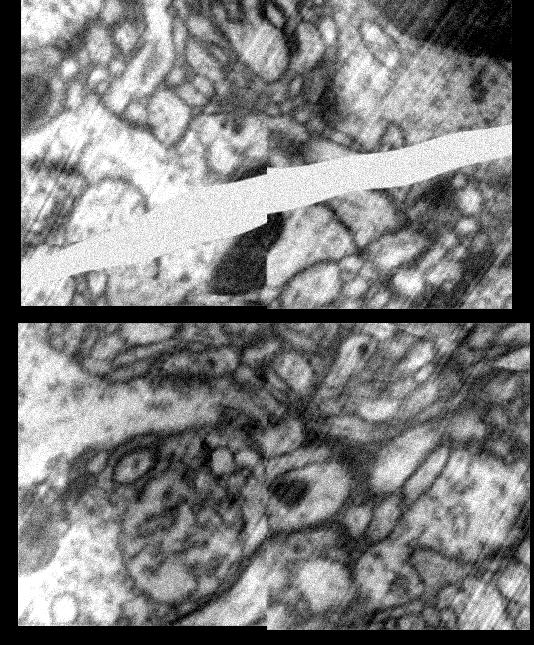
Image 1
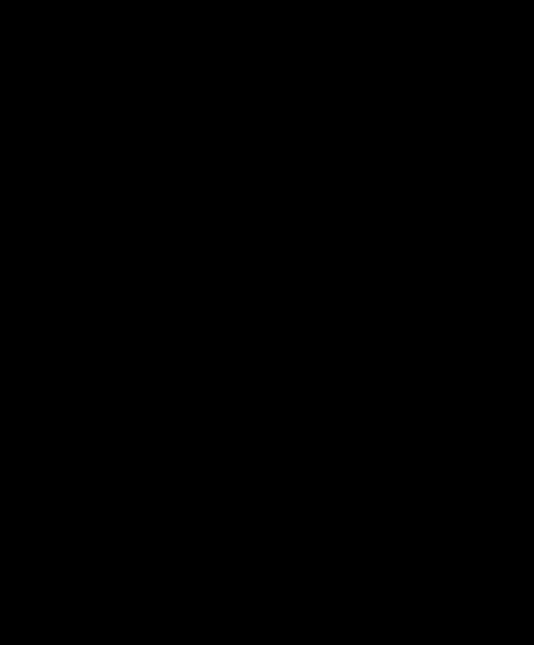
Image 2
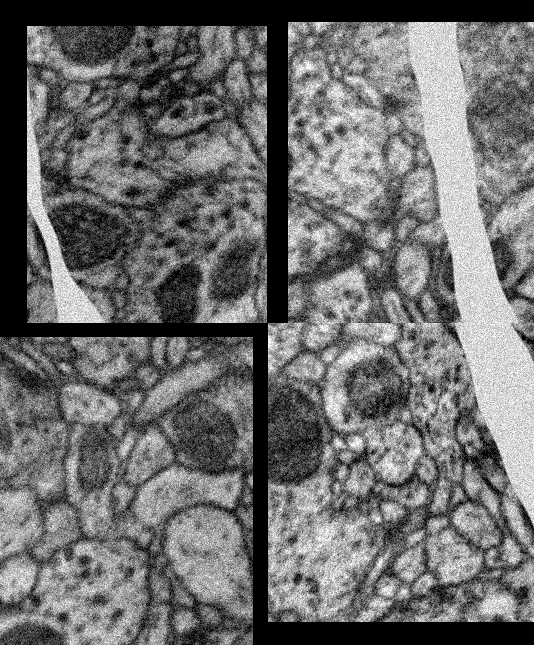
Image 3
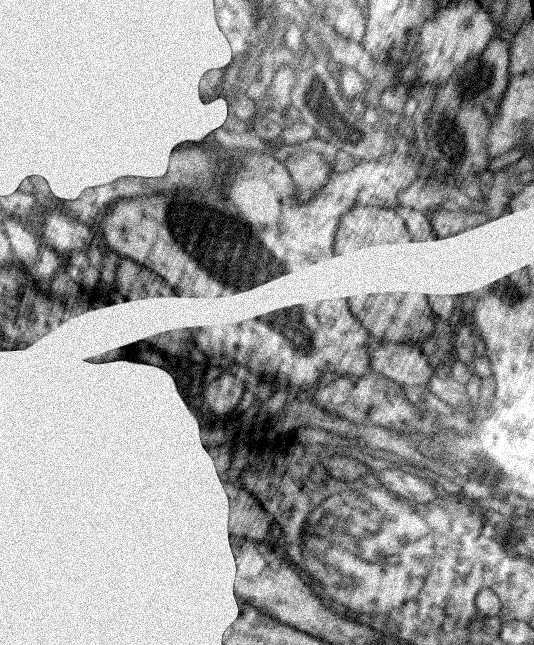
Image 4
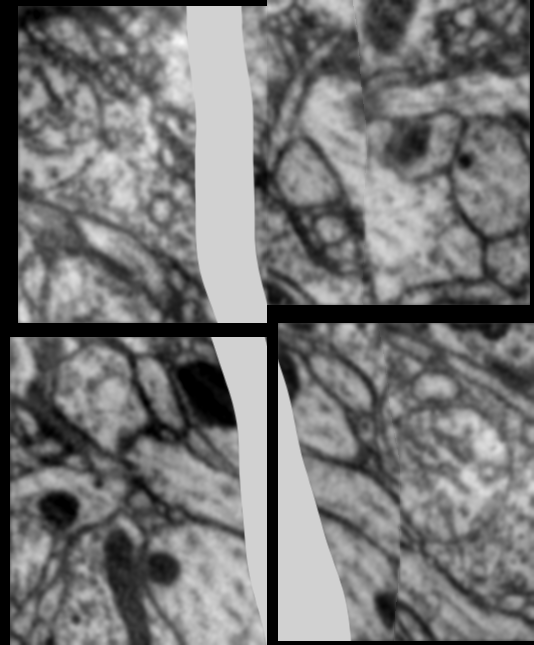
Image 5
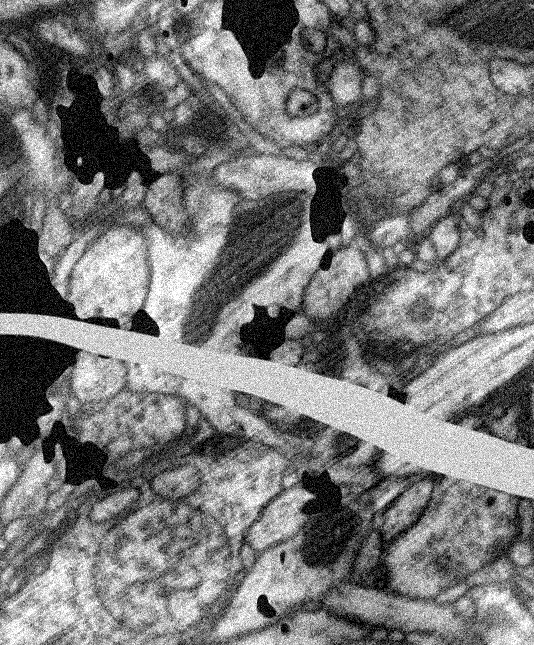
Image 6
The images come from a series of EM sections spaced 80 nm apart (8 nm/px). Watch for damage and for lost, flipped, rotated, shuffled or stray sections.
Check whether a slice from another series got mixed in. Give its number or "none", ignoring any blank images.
3

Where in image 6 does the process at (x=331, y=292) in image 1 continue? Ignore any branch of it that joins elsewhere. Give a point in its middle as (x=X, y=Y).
(x=335, y=283)

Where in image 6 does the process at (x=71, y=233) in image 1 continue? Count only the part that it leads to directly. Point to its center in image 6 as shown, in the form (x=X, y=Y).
(x=109, y=283)

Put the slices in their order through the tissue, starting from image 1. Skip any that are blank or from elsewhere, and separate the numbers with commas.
1, 4, 6, 5

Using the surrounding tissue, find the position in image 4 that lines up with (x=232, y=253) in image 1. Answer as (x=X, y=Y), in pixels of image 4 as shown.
(x=262, y=251)

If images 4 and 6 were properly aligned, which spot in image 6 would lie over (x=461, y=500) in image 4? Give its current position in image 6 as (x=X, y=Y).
(x=65, y=526)

